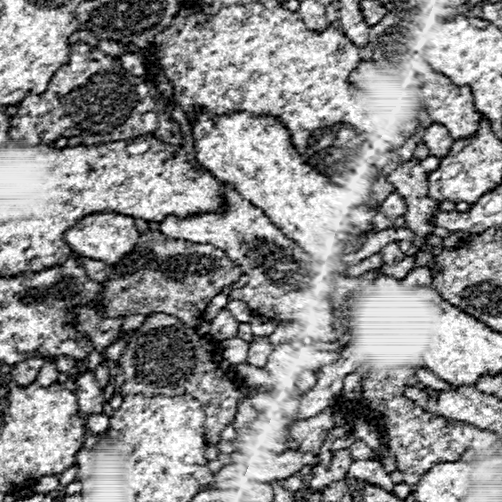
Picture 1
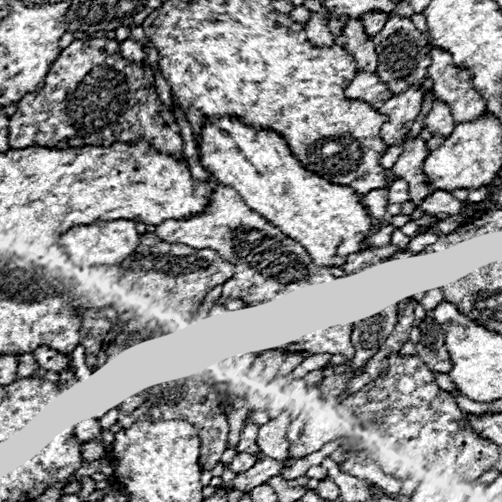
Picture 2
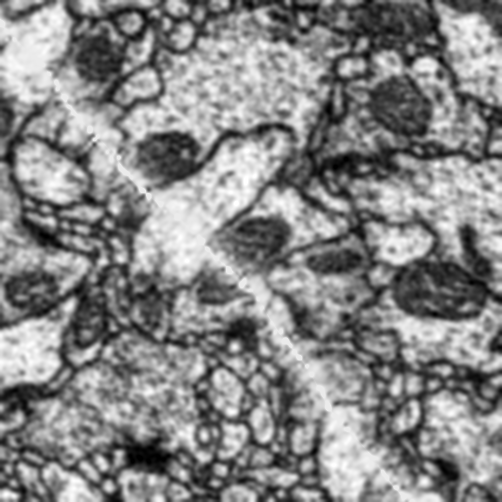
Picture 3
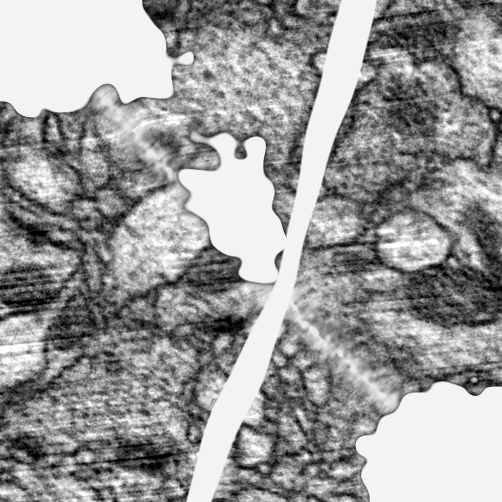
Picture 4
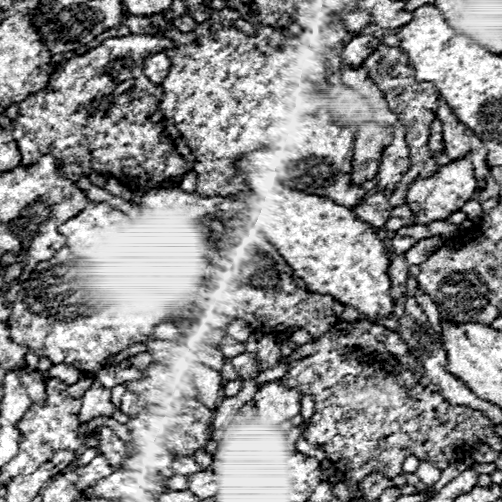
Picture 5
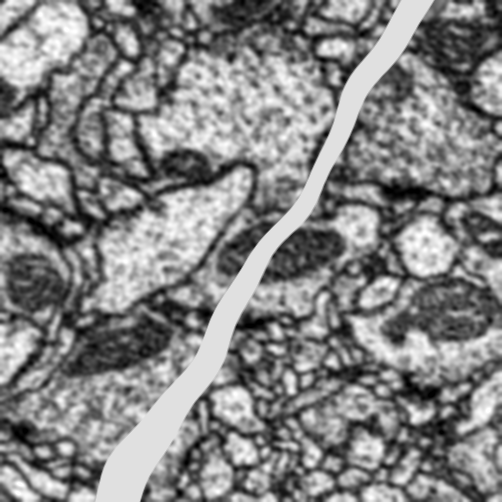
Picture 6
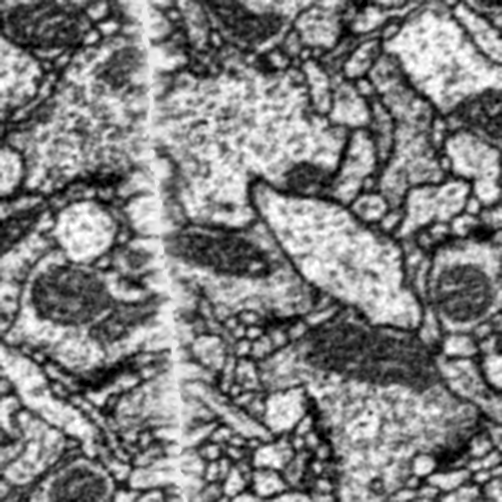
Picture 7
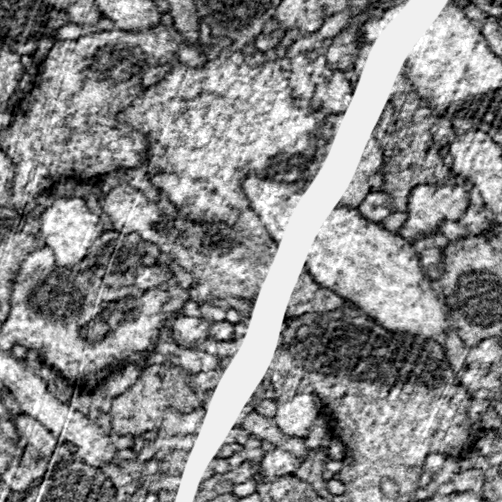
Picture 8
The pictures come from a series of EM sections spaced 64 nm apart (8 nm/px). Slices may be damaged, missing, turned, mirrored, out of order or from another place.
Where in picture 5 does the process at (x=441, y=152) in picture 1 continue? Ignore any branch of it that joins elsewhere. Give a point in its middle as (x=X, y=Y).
(x=435, y=145)

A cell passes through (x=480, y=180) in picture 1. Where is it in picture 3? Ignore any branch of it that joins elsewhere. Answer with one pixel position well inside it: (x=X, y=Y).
(x=41, y=172)

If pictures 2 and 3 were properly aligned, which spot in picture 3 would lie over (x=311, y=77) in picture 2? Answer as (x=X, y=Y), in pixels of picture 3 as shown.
(x=191, y=71)

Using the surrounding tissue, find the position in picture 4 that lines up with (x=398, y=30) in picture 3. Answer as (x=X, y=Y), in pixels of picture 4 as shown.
(x=408, y=33)

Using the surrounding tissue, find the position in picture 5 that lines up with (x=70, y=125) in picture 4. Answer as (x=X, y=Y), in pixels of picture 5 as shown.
(x=417, y=133)

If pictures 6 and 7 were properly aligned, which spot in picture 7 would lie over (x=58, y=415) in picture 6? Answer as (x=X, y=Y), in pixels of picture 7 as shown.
(x=428, y=430)

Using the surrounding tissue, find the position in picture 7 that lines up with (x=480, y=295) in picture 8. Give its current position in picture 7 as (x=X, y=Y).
(x=460, y=290)

